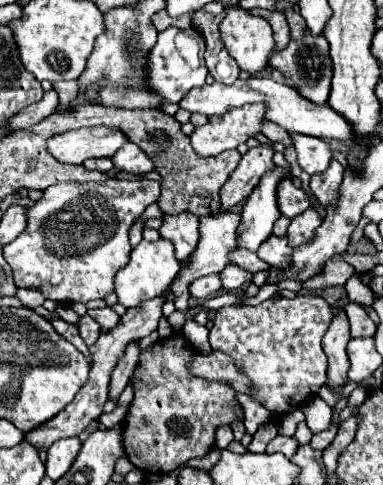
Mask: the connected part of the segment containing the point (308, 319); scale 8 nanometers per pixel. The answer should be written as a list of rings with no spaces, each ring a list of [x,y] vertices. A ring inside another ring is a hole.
[[[298,294],[294,300],[266,300],[258,306],[224,306],[218,310],[214,318],[214,326],[210,330],[210,346],[218,352],[228,354],[236,368],[250,378],[250,396],[264,404],[264,408],[274,416],[286,416],[298,410],[306,400],[310,400],[320,386],[326,384],[328,378],[328,358],[322,350],[322,336],[332,322],[332,308],[320,296],[302,296]]]

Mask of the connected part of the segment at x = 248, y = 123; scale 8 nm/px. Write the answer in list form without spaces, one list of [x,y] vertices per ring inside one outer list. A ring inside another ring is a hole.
[[[262,104],[230,108],[226,114],[212,116],[208,124],[196,128],[190,136],[190,144],[200,156],[216,156],[224,150],[236,148],[238,144],[258,134],[262,120]]]

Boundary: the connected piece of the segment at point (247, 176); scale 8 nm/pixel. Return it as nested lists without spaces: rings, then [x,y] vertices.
[[[260,142],[260,146],[250,148],[242,156],[238,168],[232,172],[230,180],[224,184],[224,188],[220,192],[222,212],[244,202],[252,194],[252,190],[256,188],[260,178],[274,168],[272,156],[274,156],[272,142]]]

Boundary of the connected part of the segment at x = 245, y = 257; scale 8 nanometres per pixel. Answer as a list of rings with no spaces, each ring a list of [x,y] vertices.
[[[236,248],[236,250],[230,252],[230,262],[234,266],[238,266],[238,268],[244,268],[244,270],[252,272],[252,274],[258,272],[258,270],[268,268],[268,264],[264,264],[254,252],[246,252],[246,250],[240,250],[240,248]]]

